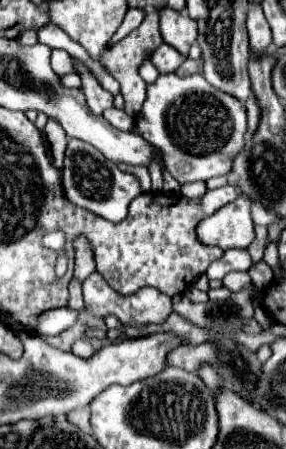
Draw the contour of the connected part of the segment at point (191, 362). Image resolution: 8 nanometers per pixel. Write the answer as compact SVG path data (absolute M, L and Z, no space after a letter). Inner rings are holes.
M205 342L199 346L177 346L167 354L167 366L177 366L187 372L195 372L199 364L217 364L217 344Z

